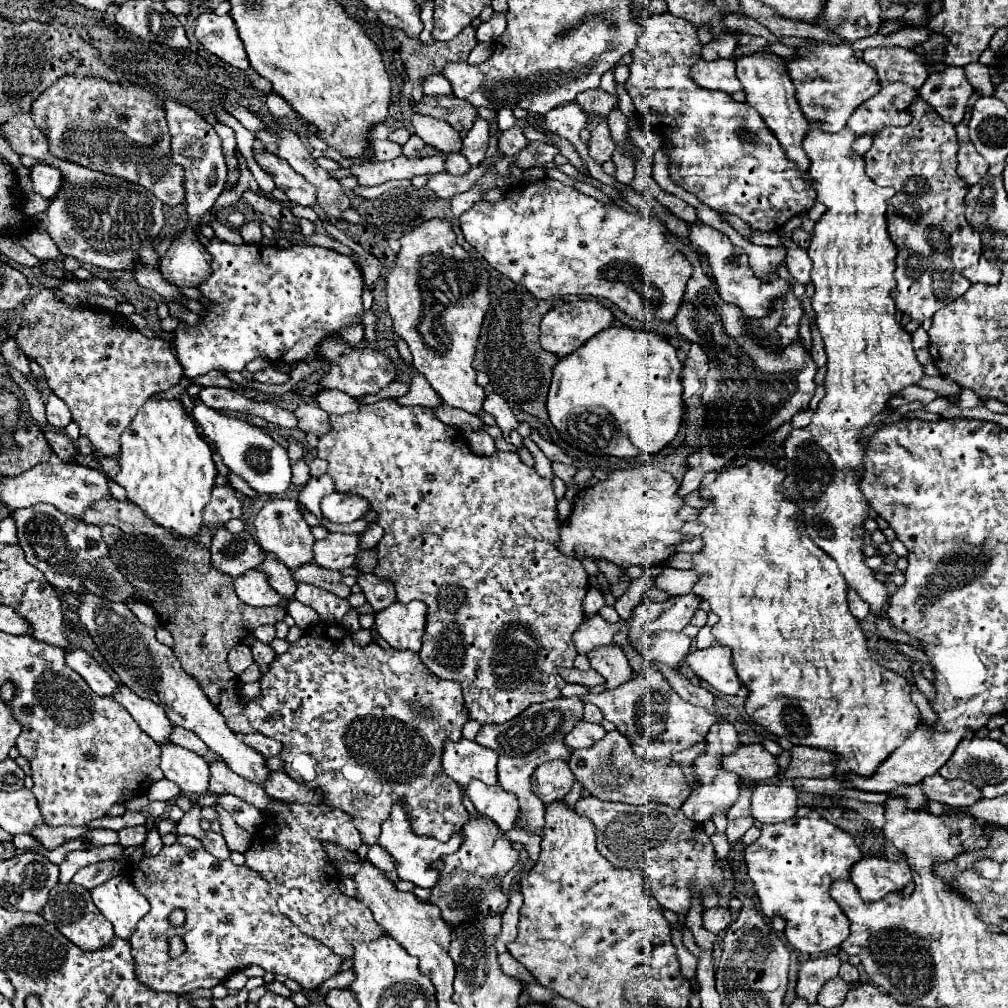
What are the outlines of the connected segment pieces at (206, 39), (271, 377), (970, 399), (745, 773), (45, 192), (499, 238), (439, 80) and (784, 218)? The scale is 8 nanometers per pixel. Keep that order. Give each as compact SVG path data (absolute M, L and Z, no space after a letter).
M216 12L200 14L196 24L196 38L210 54L222 58L226 64L242 70L250 68L244 44L240 42L236 24L230 18L230 14L222 16L218 16Z
M266 368L262 372L256 372L254 380L262 382L262 384L286 384L290 380L290 374L288 372L280 372L276 368Z
M963 389L957 404L959 407L963 409L966 408L971 409L984 406L984 401L981 400L980 398L977 398L977 395L975 394L974 391L970 389Z
M762 744L740 746L740 750L728 758L724 758L724 768L736 772L740 778L766 780L772 776L784 774L778 766L778 756L770 754Z
M48 164L30 166L28 180L32 184L32 192L36 192L44 198L56 196L56 190L60 188L60 172L54 166L48 166Z
M552 178L530 182L526 188L518 182L516 190L508 190L504 200L480 202L464 212L460 226L466 242L474 246L494 270L528 288L536 298L566 294L600 296L638 320L644 320L646 314L672 320L682 302L684 286L692 276L690 260L666 240L656 220L638 218L618 206L606 206Z
M434 74L424 80L424 92L428 96L438 96L438 94L448 96L448 94L452 94L452 86L450 86L450 82L444 80L442 74Z
M670 12L652 14L652 16L644 18L644 20L642 20L642 28L644 28L644 32L642 32L642 36L640 36L638 42L636 42L636 48L630 52L630 54L632 54L632 64L628 66L628 68L630 68L630 78L628 78L628 82L626 82L626 90L628 90L628 94L630 94L630 98L632 98L634 106L636 106L638 116L644 120L644 122L640 122L640 124L642 124L644 128L646 128L646 124L650 124L656 134L666 136L666 138L672 140L674 152L672 152L672 156L670 156L670 178L674 180L674 184L678 184L678 186L682 186L684 190L692 192L692 194L694 194L700 202L704 202L706 206L710 206L710 208L714 208L714 210L720 210L720 212L736 214L736 216L740 216L744 222L748 222L754 230L762 230L762 232L780 230L792 216L798 216L798 214L808 212L808 210L814 206L814 202L816 202L816 192L814 192L812 186L808 186L808 182L802 178L802 172L798 170L798 166L784 154L784 148L780 146L778 138L776 138L776 136L772 134L772 130L768 130L768 126L764 124L764 118L762 118L752 106L748 106L748 102L736 102L730 94L700 88L700 86L690 78L692 66L702 58L702 42L698 40L698 34L696 34L698 28L696 28L692 22L684 20L684 18L672 16Z

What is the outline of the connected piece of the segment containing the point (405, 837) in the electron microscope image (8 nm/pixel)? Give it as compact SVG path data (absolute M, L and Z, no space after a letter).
M404 800L394 802L388 820L382 822L382 834L378 838L378 844L384 846L394 856L394 860L398 862L398 876L402 880L408 880L408 882L412 882L416 886L422 886L422 888L432 888L440 880L442 874L440 874L440 870L434 870L432 864L438 862L442 856L456 852L462 846L462 842L464 842L464 834L462 832L454 832L448 842L440 842L436 838L430 838L430 836L414 834Z

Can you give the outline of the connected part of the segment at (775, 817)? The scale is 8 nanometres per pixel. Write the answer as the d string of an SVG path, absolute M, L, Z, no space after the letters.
M792 780L760 782L752 794L752 816L762 824L786 822L796 816L798 792Z

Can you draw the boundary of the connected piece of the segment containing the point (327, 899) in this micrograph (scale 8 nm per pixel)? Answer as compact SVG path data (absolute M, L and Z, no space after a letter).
M222 760L210 762L210 794L234 794L248 804L260 808L268 814L266 826L256 834L252 846L248 848L246 866L258 870L270 884L270 888L280 894L278 908L290 918L304 934L316 938L318 942L332 948L338 956L352 956L352 942L356 940L376 940L384 934L384 928L372 918L372 912L356 898L340 892L336 880L336 868L330 864L322 842L334 842L342 848L358 848L362 836L354 826L350 814L342 810L320 810L318 806L296 806L280 800L268 798L260 786L252 786L246 778L234 774Z

